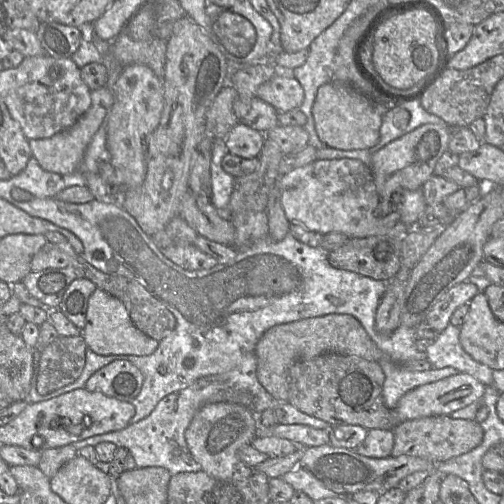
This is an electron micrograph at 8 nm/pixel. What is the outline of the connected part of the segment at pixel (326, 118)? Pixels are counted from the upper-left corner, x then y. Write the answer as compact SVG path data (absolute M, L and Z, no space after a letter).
M329 82L317 90L312 107L315 129L327 146L341 150L371 149L379 140L382 108L349 85Z

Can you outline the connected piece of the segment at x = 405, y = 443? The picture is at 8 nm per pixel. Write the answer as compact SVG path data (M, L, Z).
M447 416L422 417L398 423L393 428L394 445L391 457L408 455L439 463L465 454L479 446L484 431L475 420L453 419Z

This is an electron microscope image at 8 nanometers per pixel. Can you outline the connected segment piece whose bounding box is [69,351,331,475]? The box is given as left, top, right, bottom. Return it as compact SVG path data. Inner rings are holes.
M254 351L247 354L235 368L224 373L198 378L188 387L165 396L151 414L140 421L130 423L122 430L92 436L69 445L73 445L78 455L78 450L85 446L95 447L101 442L109 442L117 447L128 449L135 460L137 468L162 467L172 475L181 472L202 471L201 465L191 455L185 439L185 432L193 417L205 404L217 402L238 403L236 395L247 392L253 396L253 402L248 409L255 415L264 410L273 409L278 413L277 424L303 424L317 429L330 429L331 425L329 423L303 413L288 402L274 399L258 381L256 370L257 359Z

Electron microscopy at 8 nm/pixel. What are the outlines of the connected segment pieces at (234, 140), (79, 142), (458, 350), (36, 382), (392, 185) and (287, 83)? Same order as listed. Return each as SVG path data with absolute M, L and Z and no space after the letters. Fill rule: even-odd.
M237 123L224 140L228 153L242 158L256 158L260 155L266 135L243 123Z
M92 105L77 122L49 138L29 140L32 157L35 158L45 171L68 175L80 169L85 151L93 136L106 121L109 110L102 106Z
M449 324L426 349L427 360L435 369L451 367L493 387L493 370L475 359L459 342L460 327Z
M60 336L41 350L36 350L36 367L32 385L36 392L45 394L73 383L82 373L88 346L82 336Z
M424 124L375 152L370 169L378 195L391 197L397 190L421 189L434 174L440 157L448 150L450 138L450 126Z
M278 72L261 84L256 96L272 105L278 112L299 109L304 99L301 83L290 72Z

